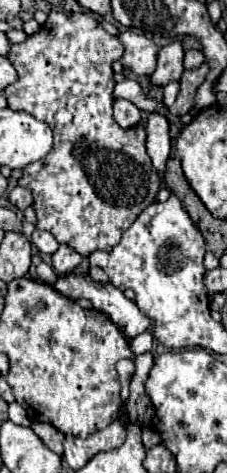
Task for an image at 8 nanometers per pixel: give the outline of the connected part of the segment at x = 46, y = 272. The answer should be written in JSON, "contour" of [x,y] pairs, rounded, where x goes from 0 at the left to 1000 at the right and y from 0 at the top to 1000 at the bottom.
{"contour":[[[176,556],[167,564],[159,564],[159,577],[167,577],[167,586],[194,594],[194,598],[247,598],[247,577],[238,577],[238,569],[211,560],[211,556]]]}

